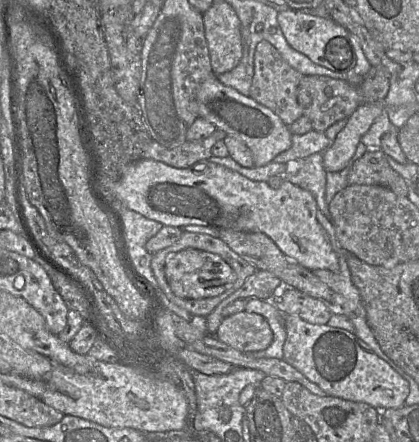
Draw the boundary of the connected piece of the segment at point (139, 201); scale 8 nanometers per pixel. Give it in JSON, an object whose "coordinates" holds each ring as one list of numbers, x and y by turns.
{"coordinates":[[142,158,124,169,122,177,115,183,114,191,108,182,108,192,128,209,164,226,180,228,200,225,218,230,261,232,267,235,284,255,302,267,310,271,329,270,334,273,339,271,337,254,316,217,318,207,315,198,309,191,291,183,288,179,284,179,281,186,274,189,268,182,250,180,209,160,202,160,189,168,174,168,160,161]]}

